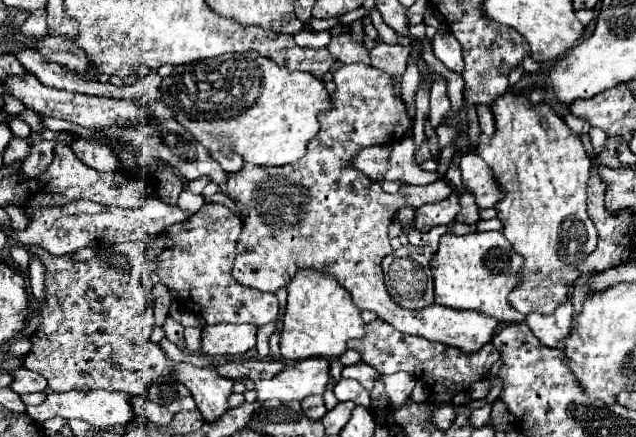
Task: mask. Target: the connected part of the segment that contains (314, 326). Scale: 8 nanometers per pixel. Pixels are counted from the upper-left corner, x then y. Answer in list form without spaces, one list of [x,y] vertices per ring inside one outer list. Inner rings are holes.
[[[299,271],[287,287],[289,299],[283,317],[281,355],[287,361],[301,361],[309,357],[337,359],[347,351],[347,341],[365,335],[365,321],[361,309],[353,303],[349,291],[345,291],[331,275],[317,271]]]

